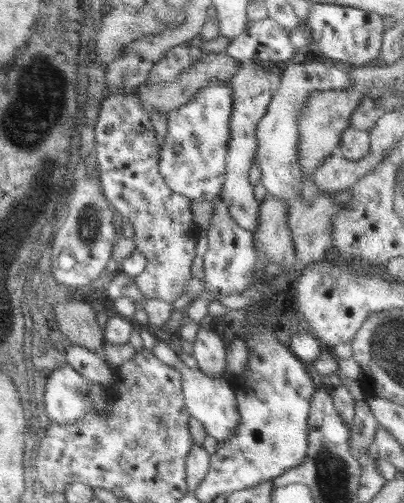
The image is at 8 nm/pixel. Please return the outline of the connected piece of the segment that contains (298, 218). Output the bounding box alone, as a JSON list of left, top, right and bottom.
[253,59,354,268]

